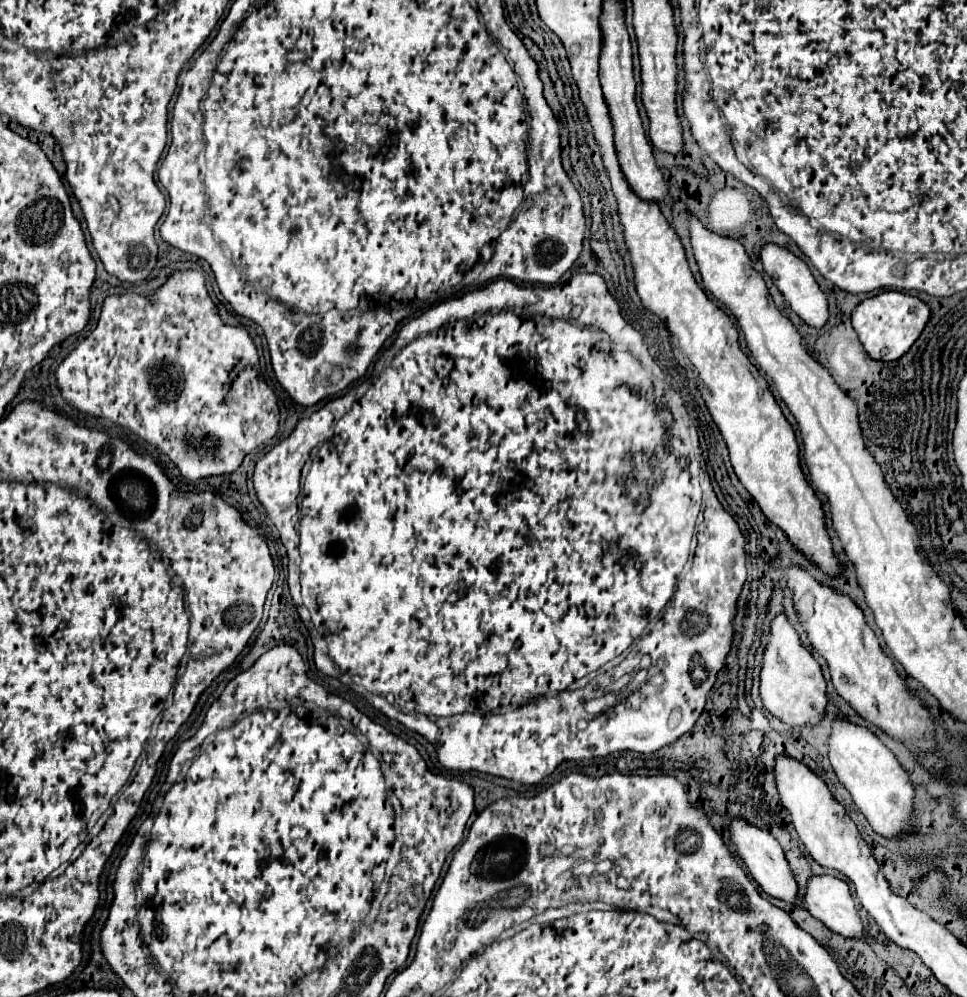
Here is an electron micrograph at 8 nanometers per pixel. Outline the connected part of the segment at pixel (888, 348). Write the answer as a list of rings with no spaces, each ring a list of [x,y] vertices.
[[[885,290],[879,292],[877,296],[863,300],[861,304],[855,306],[851,314],[853,328],[867,354],[875,360],[885,360],[885,362],[901,358],[911,348],[911,344],[919,338],[927,320],[929,320],[929,308],[919,298],[897,290]]]

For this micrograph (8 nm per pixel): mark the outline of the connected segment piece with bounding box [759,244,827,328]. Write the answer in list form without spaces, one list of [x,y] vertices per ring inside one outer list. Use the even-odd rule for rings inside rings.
[[[763,244],[759,258],[761,258],[763,270],[769,274],[773,284],[785,296],[791,310],[797,312],[799,318],[805,320],[809,326],[821,328],[827,322],[827,300],[825,300],[825,294],[821,292],[819,284],[815,282],[809,266],[799,256],[789,252],[785,246],[777,246],[777,244]]]

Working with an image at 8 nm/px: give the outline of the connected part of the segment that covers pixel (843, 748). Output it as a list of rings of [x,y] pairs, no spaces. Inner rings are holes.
[[[845,716],[833,718],[827,742],[829,742],[829,760],[839,782],[849,790],[853,802],[865,814],[873,830],[883,836],[897,836],[907,832],[913,824],[911,814],[915,794],[907,772],[897,762],[893,752],[887,750],[869,728],[849,722]]]

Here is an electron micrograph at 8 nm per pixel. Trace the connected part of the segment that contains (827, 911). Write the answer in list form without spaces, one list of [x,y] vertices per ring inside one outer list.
[[[831,874],[811,876],[807,880],[805,906],[829,930],[845,938],[863,936],[863,924],[851,898],[849,886],[841,878]]]

